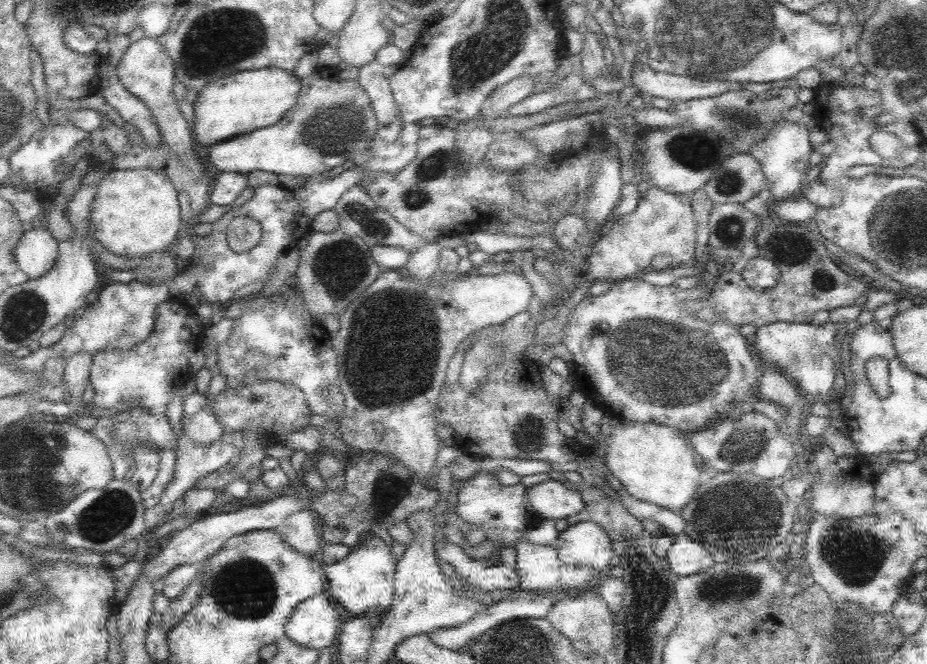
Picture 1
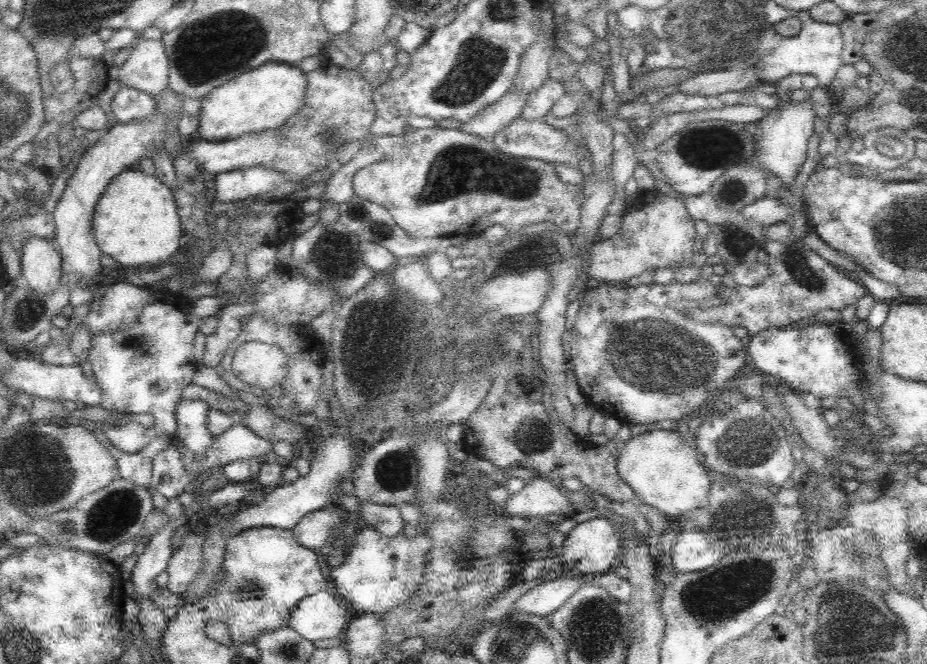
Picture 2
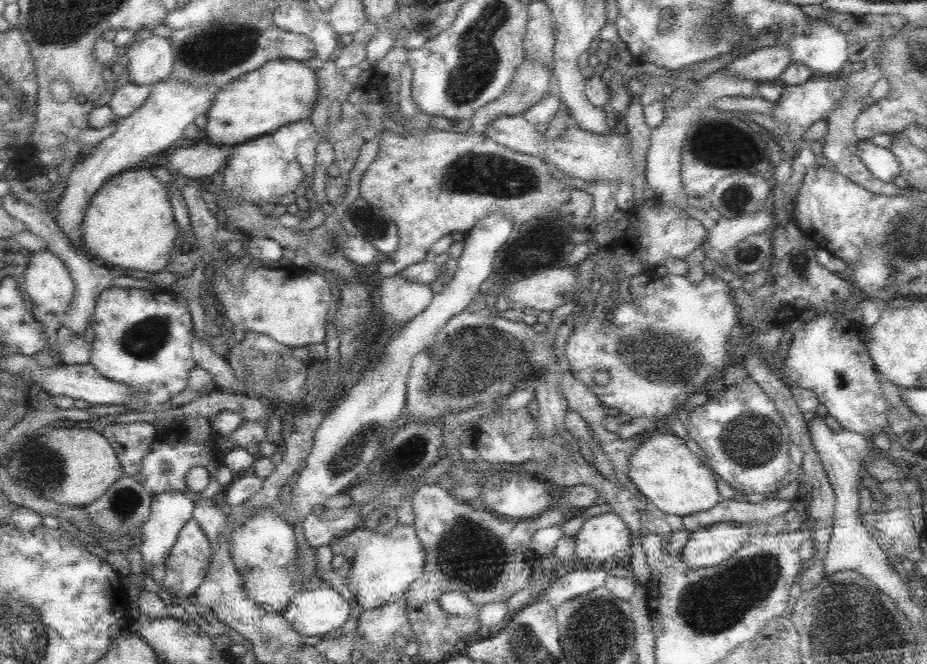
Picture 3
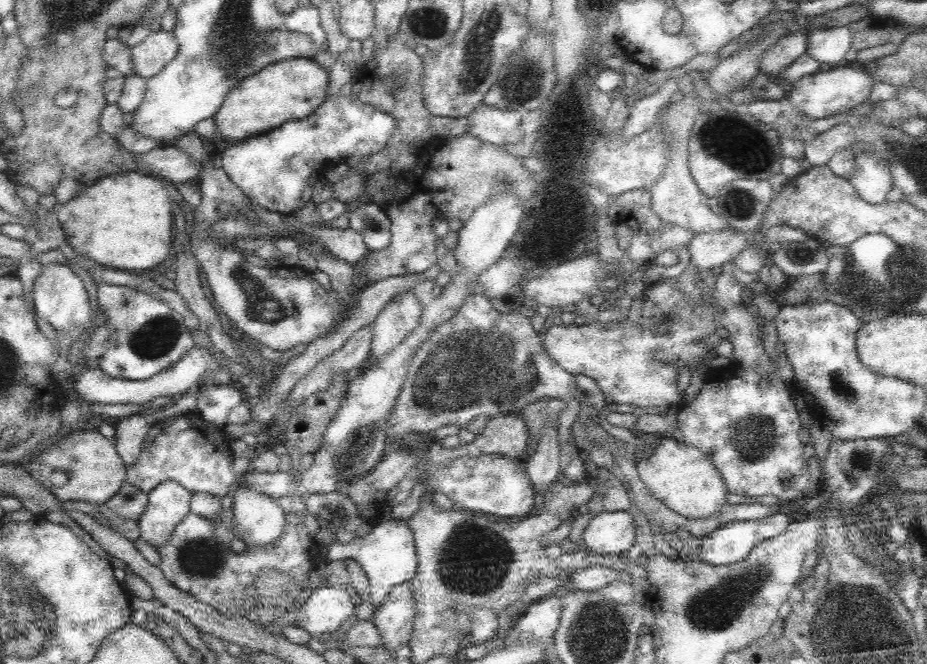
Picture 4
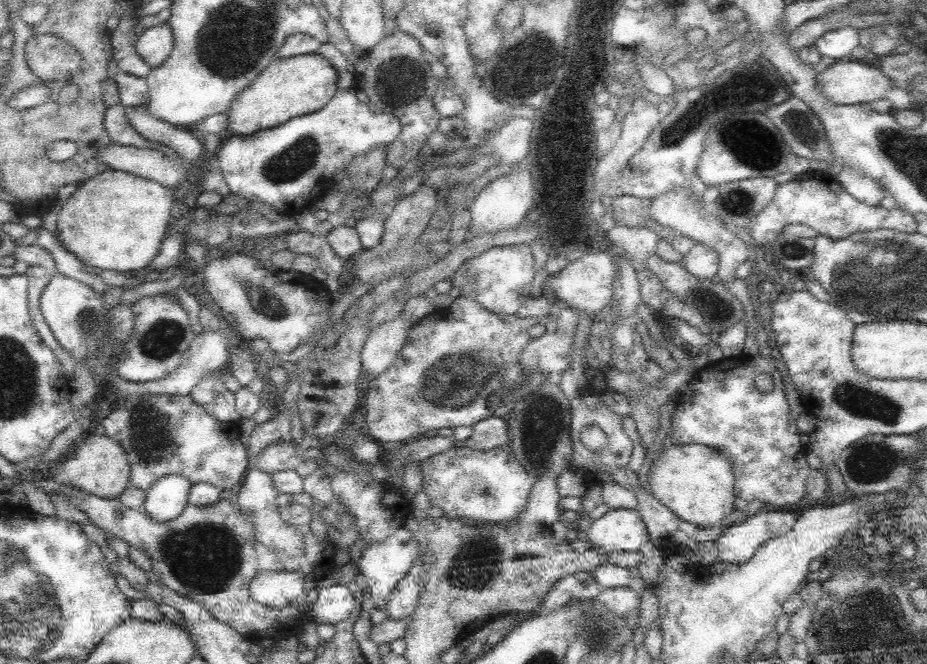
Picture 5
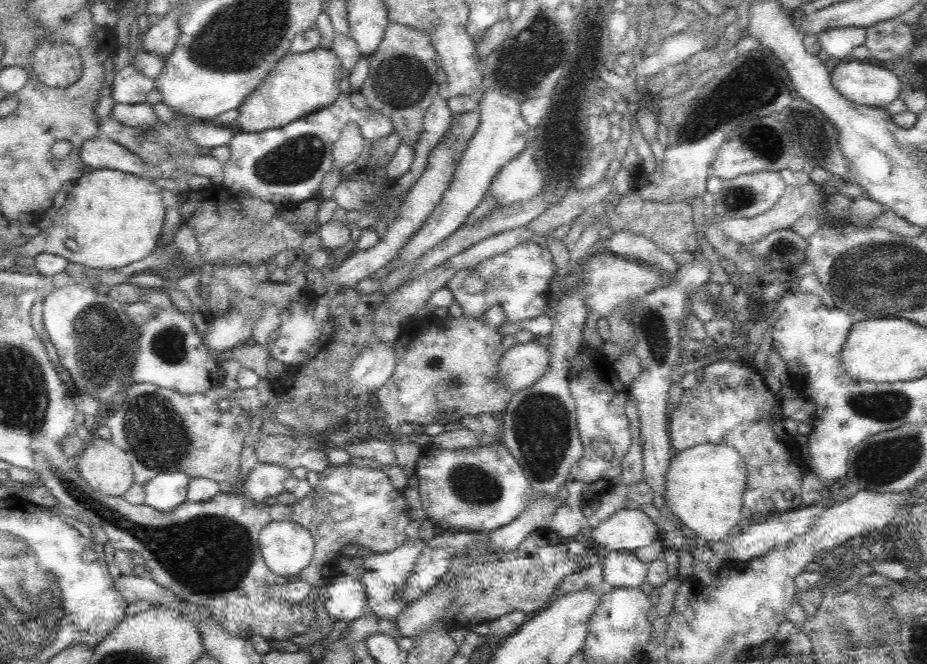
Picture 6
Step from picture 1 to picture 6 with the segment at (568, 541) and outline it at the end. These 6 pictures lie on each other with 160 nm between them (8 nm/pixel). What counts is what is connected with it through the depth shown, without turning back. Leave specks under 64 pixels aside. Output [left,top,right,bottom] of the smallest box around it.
[591,506,658,552]

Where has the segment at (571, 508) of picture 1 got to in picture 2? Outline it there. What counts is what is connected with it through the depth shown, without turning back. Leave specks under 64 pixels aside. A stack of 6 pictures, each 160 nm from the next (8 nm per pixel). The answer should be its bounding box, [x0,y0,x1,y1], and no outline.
[498,476,572,517]

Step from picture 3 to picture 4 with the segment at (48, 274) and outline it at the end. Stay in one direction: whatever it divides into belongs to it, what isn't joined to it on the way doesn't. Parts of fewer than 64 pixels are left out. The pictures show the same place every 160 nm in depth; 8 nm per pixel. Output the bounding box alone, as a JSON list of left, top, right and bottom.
[33,264,97,332]

